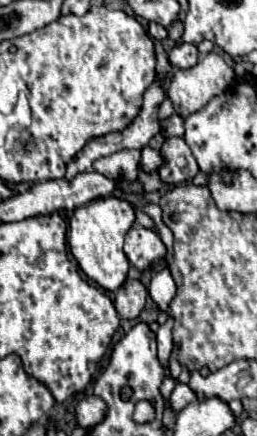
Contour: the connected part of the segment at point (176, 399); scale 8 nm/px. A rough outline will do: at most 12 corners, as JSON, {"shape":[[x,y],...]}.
{"shape":[[177,382],[169,401],[172,410],[178,413],[197,395],[187,384]]}

